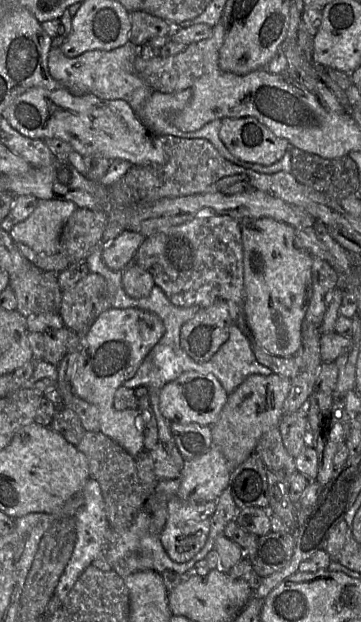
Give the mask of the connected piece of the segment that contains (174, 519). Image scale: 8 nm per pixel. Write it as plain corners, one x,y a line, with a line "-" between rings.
173,495
167,500
167,519
160,541
173,561
183,563
202,549
209,528
209,519
199,513
198,503

